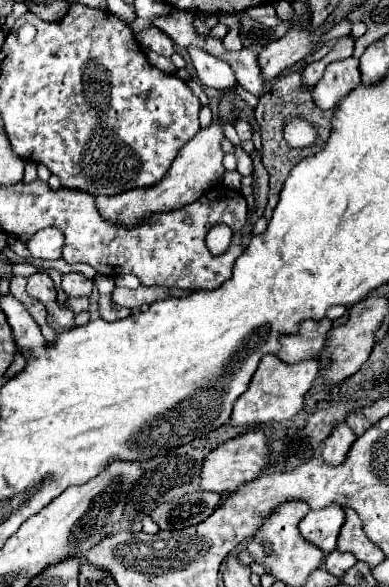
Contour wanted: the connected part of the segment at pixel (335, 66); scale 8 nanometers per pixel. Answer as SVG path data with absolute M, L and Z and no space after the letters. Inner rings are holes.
M346 58L332 62L322 80L314 86L314 102L322 110L336 108L336 104L346 98L360 84L360 70L356 58Z

